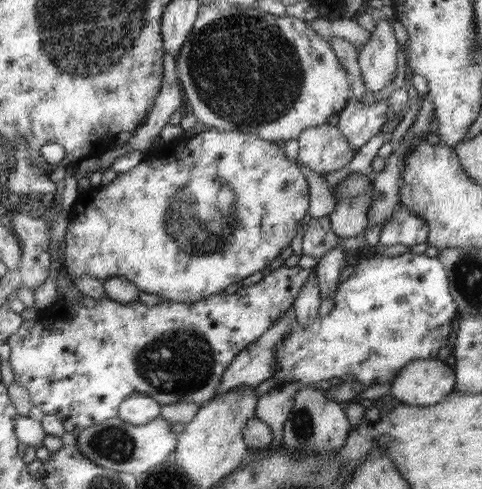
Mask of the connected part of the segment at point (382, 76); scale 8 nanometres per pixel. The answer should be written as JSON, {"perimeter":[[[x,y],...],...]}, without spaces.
{"perimeter":[[[393,16],[378,22],[369,43],[357,50],[357,62],[368,92],[378,92],[389,86],[398,70],[398,44],[393,31]]]}

